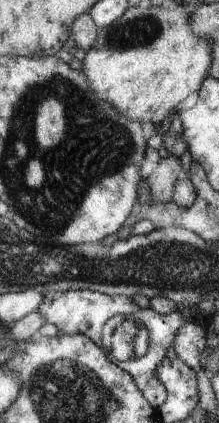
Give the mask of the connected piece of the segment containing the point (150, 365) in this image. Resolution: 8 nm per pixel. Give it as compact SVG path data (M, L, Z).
M42 290L44 301L40 303L36 313L40 313L46 323L58 327L60 334L82 334L101 345L114 362L135 378L135 383L142 389L146 398L156 407L160 407L167 398L167 389L156 377L156 367L166 357L166 351L173 345L180 327L187 321L193 321L193 314L179 311L162 315L154 311L146 303L128 299L120 295L106 295L92 290L68 290L64 292Z

